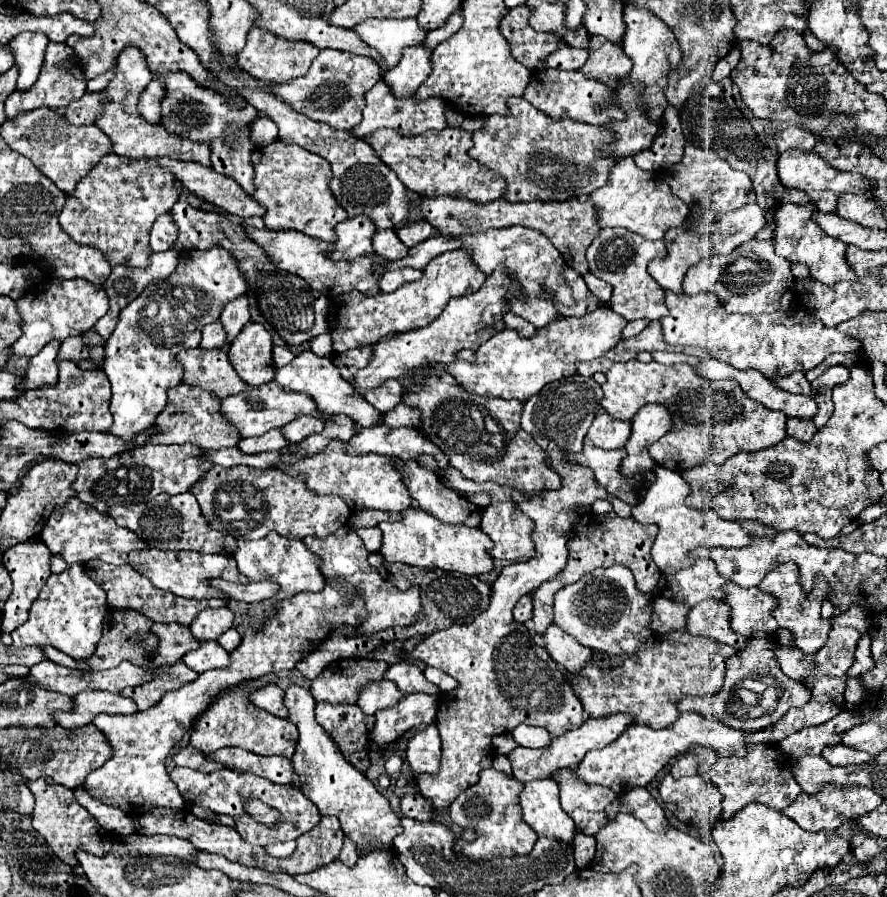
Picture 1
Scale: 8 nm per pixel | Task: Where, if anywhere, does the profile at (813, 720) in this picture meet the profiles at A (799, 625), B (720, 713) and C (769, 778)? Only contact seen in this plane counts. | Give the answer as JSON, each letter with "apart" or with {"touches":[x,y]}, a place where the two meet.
{"A":{"touches":[819,648]},"B":{"touches":[790,678]},"C":{"touches":[761,743]}}

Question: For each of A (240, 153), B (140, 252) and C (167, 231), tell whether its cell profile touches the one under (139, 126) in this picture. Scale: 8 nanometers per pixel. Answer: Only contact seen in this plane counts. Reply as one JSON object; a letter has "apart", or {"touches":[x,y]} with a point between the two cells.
{"A":{"touches":[209,156]},"B":{"touches":[129,156]},"C":"apart"}

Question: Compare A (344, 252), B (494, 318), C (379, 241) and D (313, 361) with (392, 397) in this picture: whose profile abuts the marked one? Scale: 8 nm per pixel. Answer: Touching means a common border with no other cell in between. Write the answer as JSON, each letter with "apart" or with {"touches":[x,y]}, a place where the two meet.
{"A":"apart","B":{"touches":[380,386]},"C":"apart","D":{"touches":[372,405]}}

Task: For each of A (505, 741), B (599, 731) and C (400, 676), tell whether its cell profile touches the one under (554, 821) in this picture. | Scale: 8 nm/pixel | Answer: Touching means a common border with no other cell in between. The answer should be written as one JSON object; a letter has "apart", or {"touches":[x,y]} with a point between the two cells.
{"A":"apart","B":{"touches":[536,779]},"C":"apart"}

